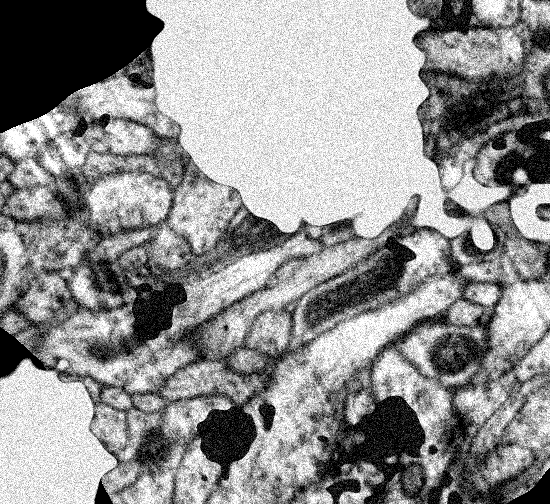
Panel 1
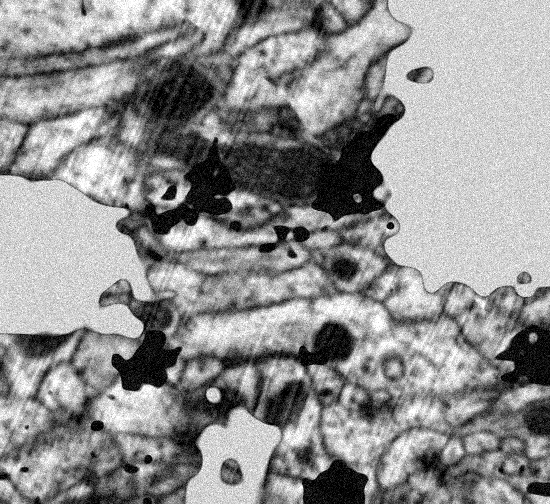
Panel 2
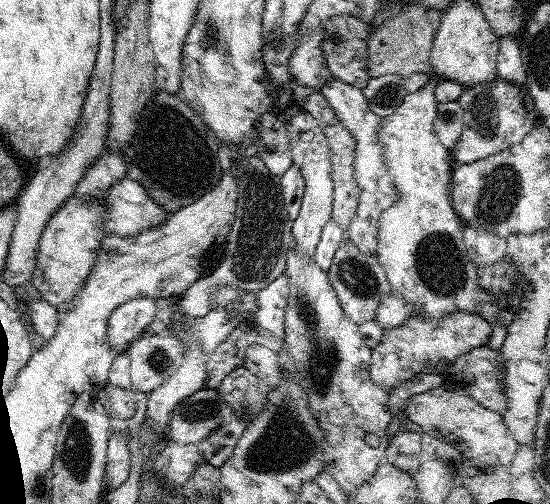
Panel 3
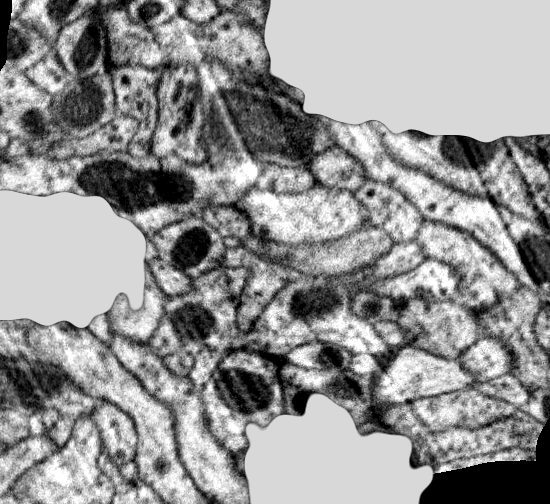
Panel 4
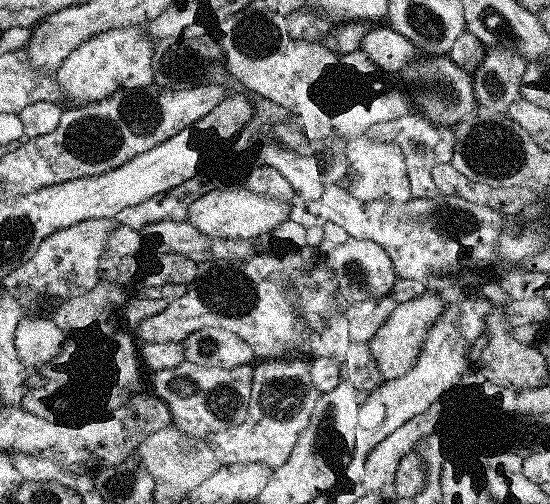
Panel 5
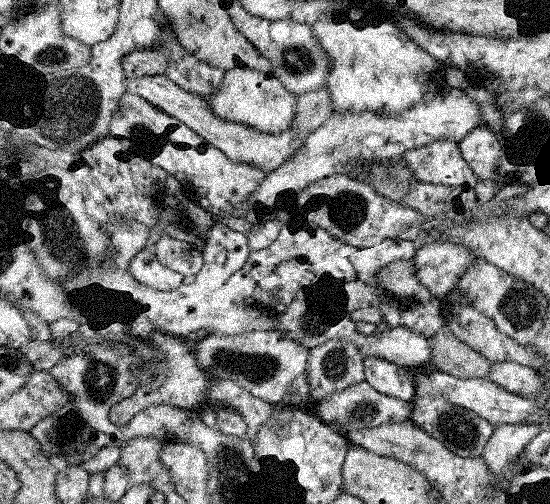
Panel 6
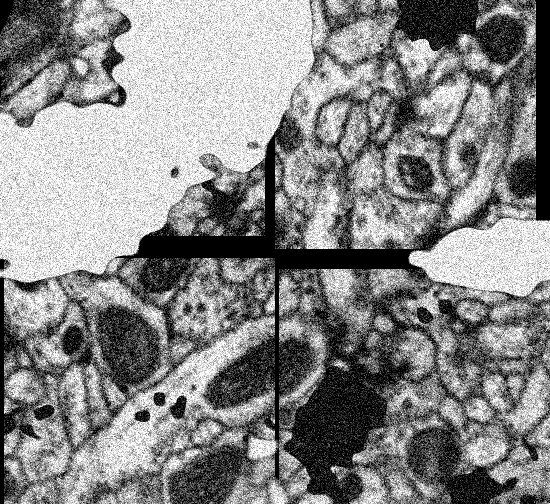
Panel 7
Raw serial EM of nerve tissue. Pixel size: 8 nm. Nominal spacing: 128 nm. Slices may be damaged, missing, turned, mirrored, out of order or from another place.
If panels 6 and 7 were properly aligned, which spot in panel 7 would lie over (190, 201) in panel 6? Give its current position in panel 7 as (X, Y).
(223, 215)

